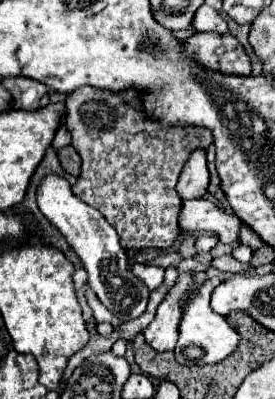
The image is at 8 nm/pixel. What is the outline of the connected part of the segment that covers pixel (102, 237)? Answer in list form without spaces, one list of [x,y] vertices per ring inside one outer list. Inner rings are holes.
[[[46,176],[38,188],[38,208],[60,230],[70,248],[78,254],[82,268],[88,274],[88,286],[94,290],[98,300],[122,322],[134,320],[144,314],[150,290],[146,284],[126,268],[126,254],[118,242],[118,234],[106,222],[106,218],[74,198],[70,184],[62,176]]]

